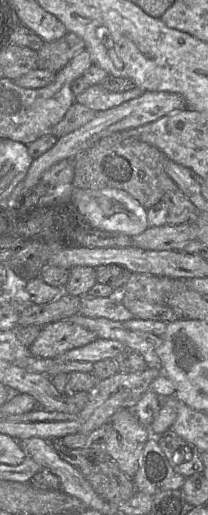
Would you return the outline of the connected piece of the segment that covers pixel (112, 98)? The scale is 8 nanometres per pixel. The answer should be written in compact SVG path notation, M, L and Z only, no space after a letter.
M100 84L89 86L84 92L75 97L80 103L95 112L105 111L140 97L145 91L139 87L124 92L109 92Z

